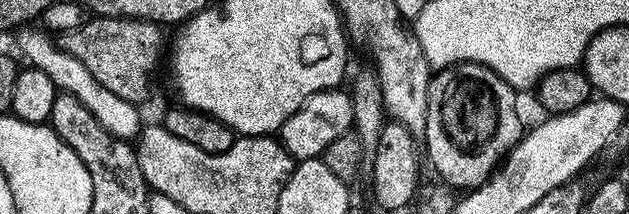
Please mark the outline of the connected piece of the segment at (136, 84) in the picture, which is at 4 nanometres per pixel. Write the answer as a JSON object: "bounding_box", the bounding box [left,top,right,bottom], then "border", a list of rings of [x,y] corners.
{"bounding_box":[62,17,166,107],"border":[[[92,17],[85,20],[84,25],[78,27],[78,31],[63,34],[62,47],[70,55],[74,55],[74,59],[78,59],[78,63],[85,65],[86,71],[90,71],[90,75],[94,75],[94,79],[98,79],[98,83],[102,83],[102,87],[106,87],[106,91],[118,95],[118,99],[126,99],[126,103],[144,107],[144,104],[156,93],[156,72],[160,69],[160,56],[163,53],[165,56],[166,53],[164,33],[165,30],[161,26],[151,25],[148,21]]]}

